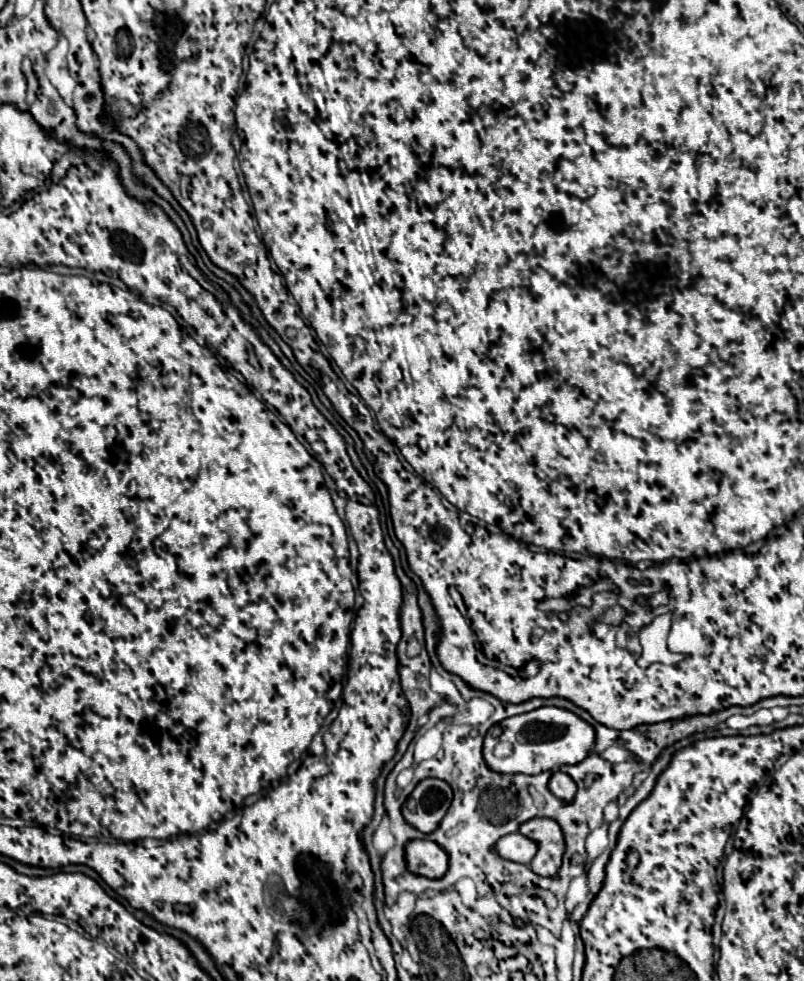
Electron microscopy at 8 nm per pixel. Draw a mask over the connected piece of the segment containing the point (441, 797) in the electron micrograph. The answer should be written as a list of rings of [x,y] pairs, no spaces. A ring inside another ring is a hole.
[[[425,778],[405,800],[405,804],[401,806],[401,814],[407,824],[423,834],[431,834],[447,814],[451,798],[453,790],[447,782],[439,778]]]

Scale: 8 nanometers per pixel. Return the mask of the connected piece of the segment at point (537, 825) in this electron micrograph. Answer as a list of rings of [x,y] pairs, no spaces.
[[[533,818],[521,824],[519,832],[539,844],[539,850],[531,860],[531,870],[539,876],[555,876],[565,852],[565,840],[557,822],[551,818]]]

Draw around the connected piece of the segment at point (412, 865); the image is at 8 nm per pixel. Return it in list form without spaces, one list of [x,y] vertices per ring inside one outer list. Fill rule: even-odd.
[[[409,840],[405,844],[405,862],[407,870],[415,876],[441,878],[447,870],[449,858],[445,850],[431,840]]]

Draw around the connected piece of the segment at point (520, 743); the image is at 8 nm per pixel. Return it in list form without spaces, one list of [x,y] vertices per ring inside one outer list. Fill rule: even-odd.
[[[543,706],[533,712],[527,712],[525,718],[521,718],[521,722],[501,722],[493,726],[483,742],[483,758],[487,766],[499,774],[541,774],[545,770],[555,772],[563,764],[581,762],[593,748],[593,742],[595,732],[585,720],[577,718],[569,710]],[[497,742],[511,742],[513,744],[511,756],[497,758],[493,752]]]

